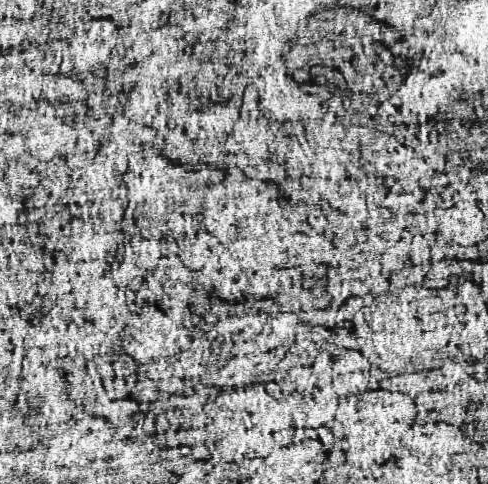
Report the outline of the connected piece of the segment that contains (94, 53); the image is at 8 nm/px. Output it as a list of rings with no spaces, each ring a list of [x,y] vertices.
[[[111,18],[79,22],[67,32],[67,40],[77,72],[93,72],[109,60],[117,40],[117,24]]]

